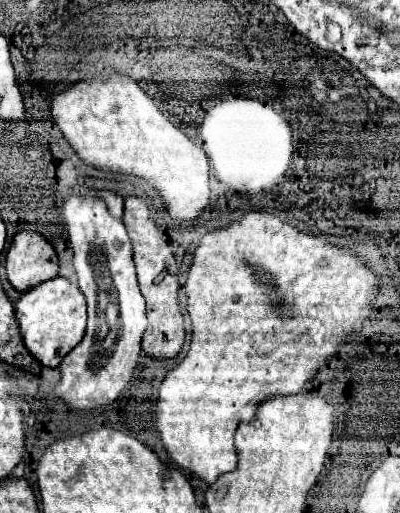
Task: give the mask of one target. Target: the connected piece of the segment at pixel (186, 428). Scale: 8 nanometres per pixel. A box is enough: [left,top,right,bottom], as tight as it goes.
[157,212,381,482]

